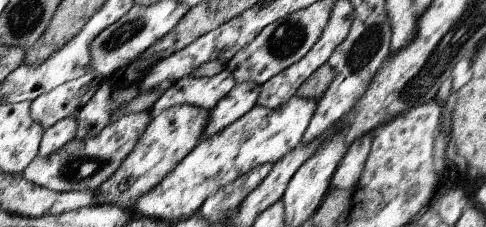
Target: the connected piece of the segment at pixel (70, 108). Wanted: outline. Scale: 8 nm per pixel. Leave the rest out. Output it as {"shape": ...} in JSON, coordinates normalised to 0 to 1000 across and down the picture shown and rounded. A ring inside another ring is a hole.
{"shape":[[[189,313],[80,419],[64,454],[64,520],[95,577],[134,515],[158,511],[169,471],[189,436],[210,348],[214,335]]]}

